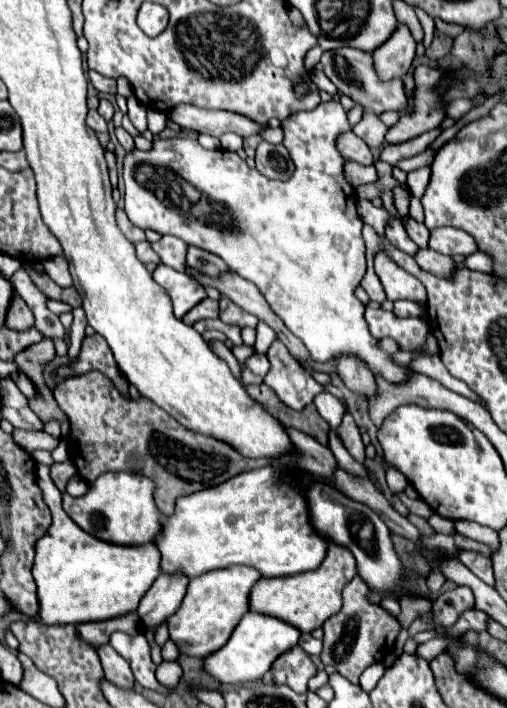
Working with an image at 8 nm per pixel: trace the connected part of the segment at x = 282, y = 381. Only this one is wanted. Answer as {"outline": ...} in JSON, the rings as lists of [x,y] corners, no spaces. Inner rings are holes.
{"outline":[[[278,340],[272,342],[268,358],[272,368],[264,376],[264,384],[270,386],[288,408],[302,410],[318,392],[322,392],[322,386],[290,356],[288,348]]]}

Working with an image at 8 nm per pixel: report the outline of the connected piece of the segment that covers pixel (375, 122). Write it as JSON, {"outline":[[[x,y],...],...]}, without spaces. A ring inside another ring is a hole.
{"outline":[[[364,112],[362,120],[354,126],[352,132],[356,136],[360,136],[370,148],[378,148],[384,144],[384,136],[386,136],[388,128],[382,124],[382,120],[378,116],[374,116],[374,112]]]}

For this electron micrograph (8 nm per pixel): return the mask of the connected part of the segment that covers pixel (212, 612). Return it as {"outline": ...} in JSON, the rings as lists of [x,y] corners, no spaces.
{"outline":[[[234,566],[234,568],[222,568],[222,572],[206,572],[206,576],[196,576],[190,580],[188,592],[180,604],[180,608],[168,618],[170,624],[170,638],[178,644],[182,654],[188,656],[210,656],[216,650],[220,650],[240,618],[250,610],[248,608],[248,596],[250,588],[260,580],[256,568],[246,566]]]}

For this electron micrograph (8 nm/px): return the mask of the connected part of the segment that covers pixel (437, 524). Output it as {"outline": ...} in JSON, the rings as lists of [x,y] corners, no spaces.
{"outline":[[[432,514],[430,516],[430,526],[434,528],[434,530],[438,530],[438,532],[454,532],[454,522],[452,520],[446,520],[446,518],[442,518],[442,516],[438,516],[438,514]]]}

